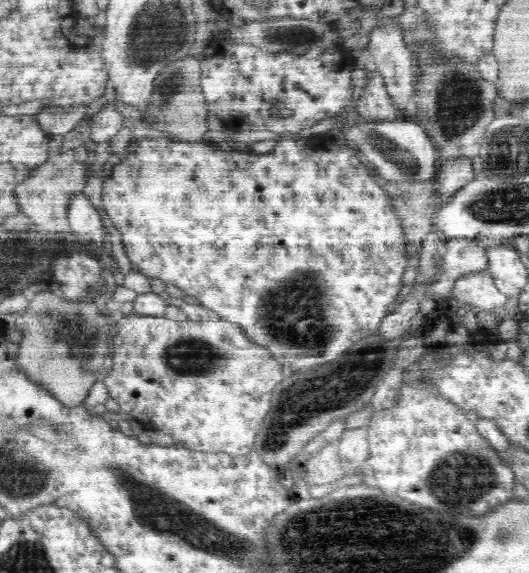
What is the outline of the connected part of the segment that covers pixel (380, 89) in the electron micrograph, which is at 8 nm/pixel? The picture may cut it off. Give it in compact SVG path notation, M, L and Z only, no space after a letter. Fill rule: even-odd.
M372 65L368 67L368 84L358 98L357 111L359 119L364 121L396 121L403 116L386 92L380 73Z

